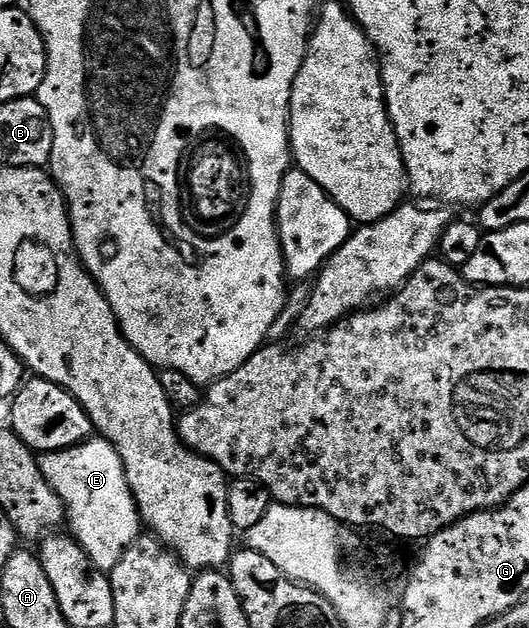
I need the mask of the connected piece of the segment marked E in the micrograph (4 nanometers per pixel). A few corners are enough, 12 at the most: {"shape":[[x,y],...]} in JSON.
{"shape":[[91,437],[39,454],[94,568],[140,534],[120,453]]}

